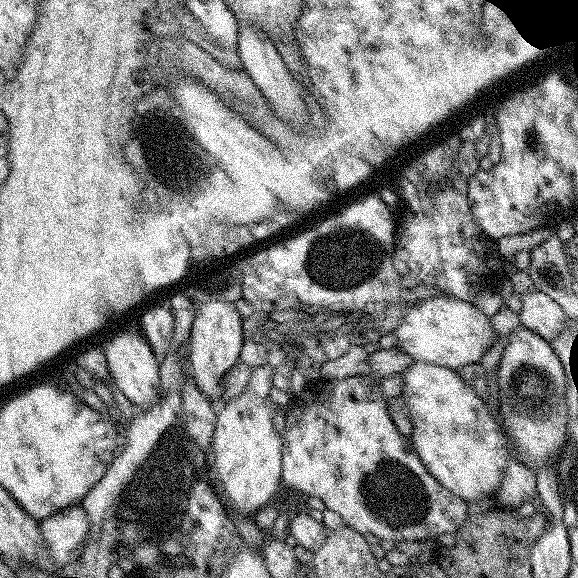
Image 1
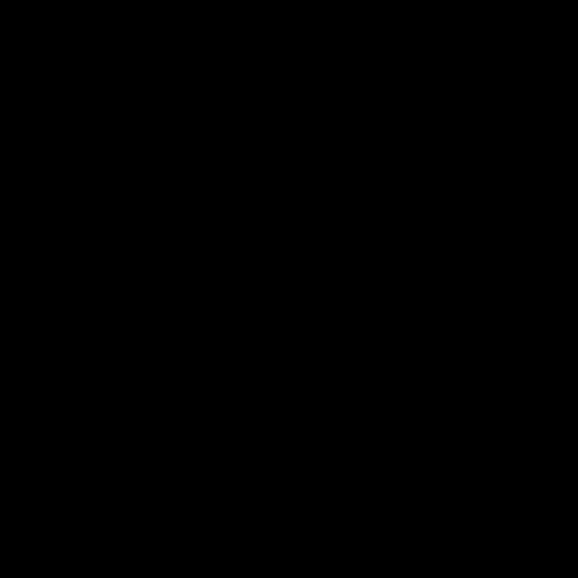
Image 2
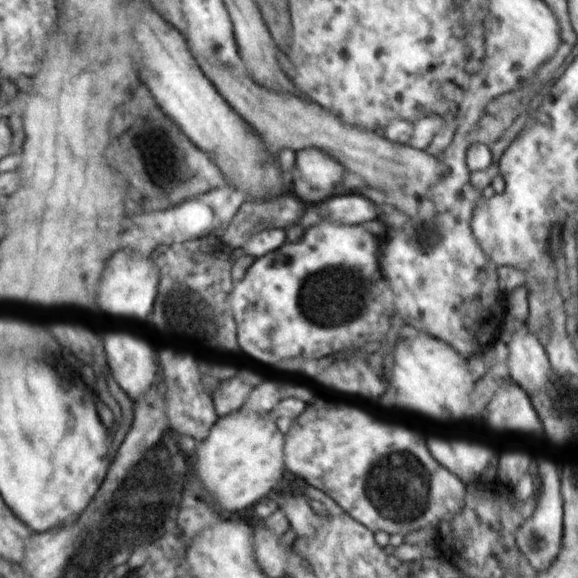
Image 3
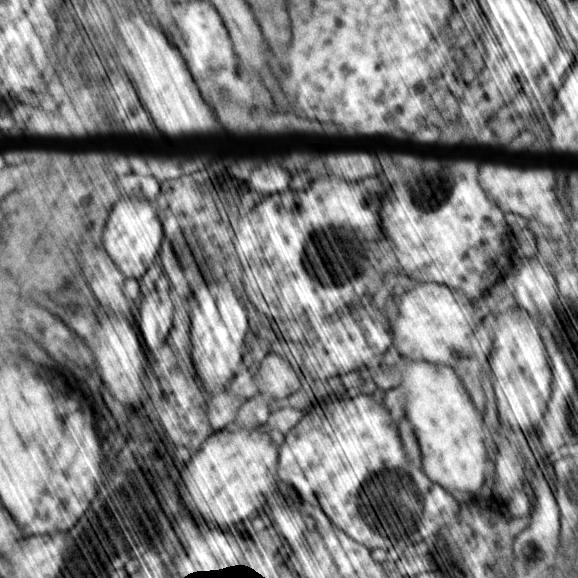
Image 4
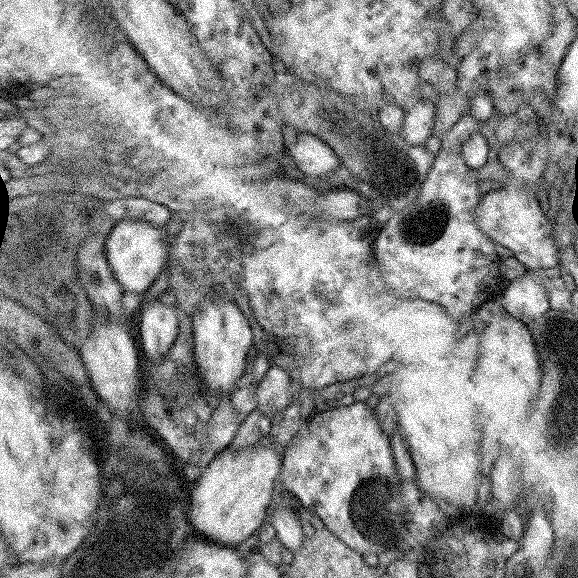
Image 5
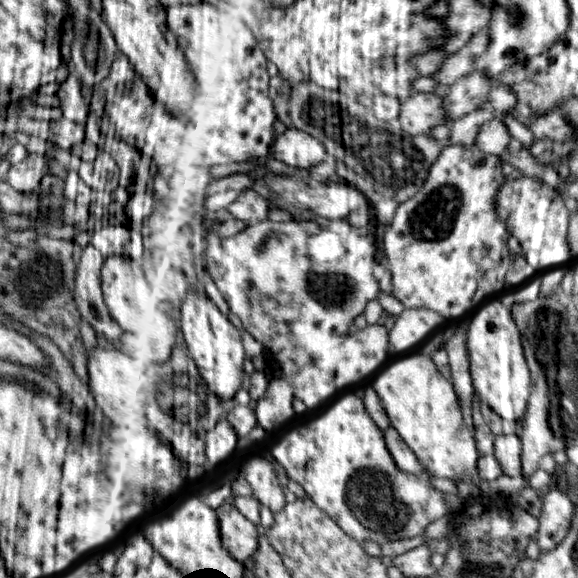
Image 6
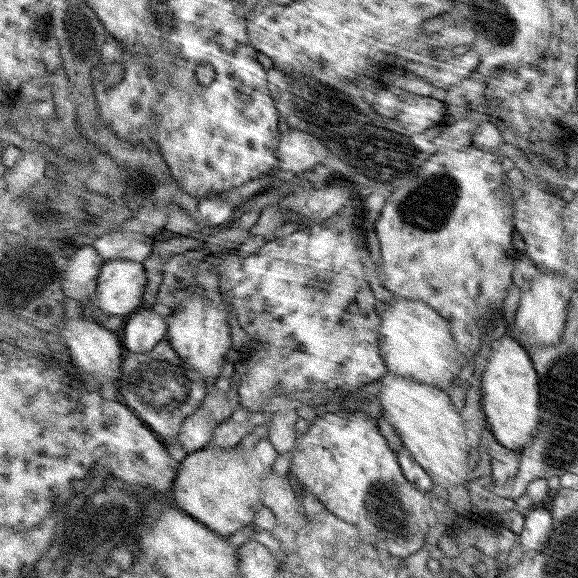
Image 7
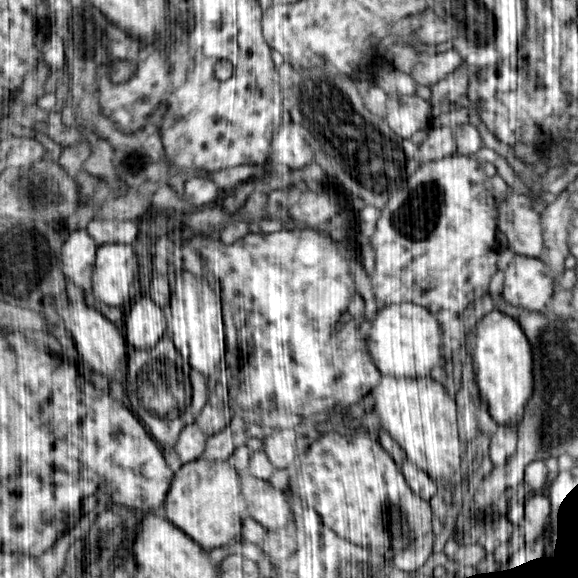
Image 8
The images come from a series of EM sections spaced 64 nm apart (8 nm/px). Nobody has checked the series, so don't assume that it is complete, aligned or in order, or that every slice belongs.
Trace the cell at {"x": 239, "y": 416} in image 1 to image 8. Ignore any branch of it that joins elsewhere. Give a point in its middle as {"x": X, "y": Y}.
{"x": 207, "y": 502}

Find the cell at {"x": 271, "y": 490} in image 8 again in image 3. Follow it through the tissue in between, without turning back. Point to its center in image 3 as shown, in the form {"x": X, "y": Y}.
{"x": 299, "y": 513}

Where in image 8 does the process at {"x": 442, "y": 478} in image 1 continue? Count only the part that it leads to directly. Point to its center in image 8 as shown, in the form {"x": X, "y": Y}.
{"x": 416, "y": 413}

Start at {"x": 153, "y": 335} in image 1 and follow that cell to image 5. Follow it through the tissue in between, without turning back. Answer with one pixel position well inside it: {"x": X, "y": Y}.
{"x": 161, "y": 328}

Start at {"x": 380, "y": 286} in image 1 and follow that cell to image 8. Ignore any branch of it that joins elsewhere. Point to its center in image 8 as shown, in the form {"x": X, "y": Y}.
{"x": 287, "y": 290}

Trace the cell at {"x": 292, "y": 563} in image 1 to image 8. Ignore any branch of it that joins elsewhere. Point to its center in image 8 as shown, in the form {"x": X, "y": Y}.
{"x": 236, "y": 577}

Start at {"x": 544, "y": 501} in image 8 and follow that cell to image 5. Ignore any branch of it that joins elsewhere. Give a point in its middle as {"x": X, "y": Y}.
{"x": 537, "y": 547}

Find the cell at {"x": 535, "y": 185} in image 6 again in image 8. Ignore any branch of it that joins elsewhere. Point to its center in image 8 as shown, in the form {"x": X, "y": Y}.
{"x": 522, "y": 225}

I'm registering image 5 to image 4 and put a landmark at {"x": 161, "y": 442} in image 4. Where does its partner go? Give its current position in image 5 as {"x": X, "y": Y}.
{"x": 169, "y": 462}

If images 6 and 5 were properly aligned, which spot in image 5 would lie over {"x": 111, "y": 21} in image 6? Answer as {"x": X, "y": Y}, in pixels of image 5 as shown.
{"x": 111, "y": 5}

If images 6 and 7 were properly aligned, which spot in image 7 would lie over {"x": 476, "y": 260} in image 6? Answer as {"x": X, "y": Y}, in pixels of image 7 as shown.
{"x": 478, "y": 256}

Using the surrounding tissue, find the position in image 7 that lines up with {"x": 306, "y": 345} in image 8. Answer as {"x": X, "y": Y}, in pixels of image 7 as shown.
{"x": 312, "y": 334}

